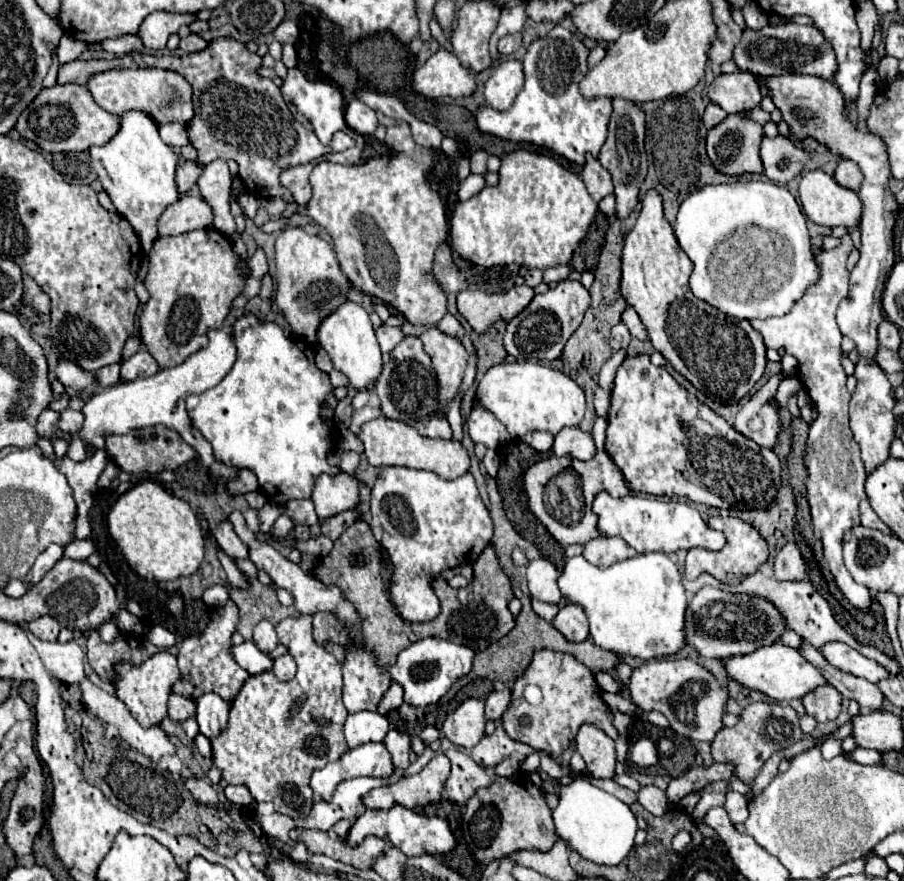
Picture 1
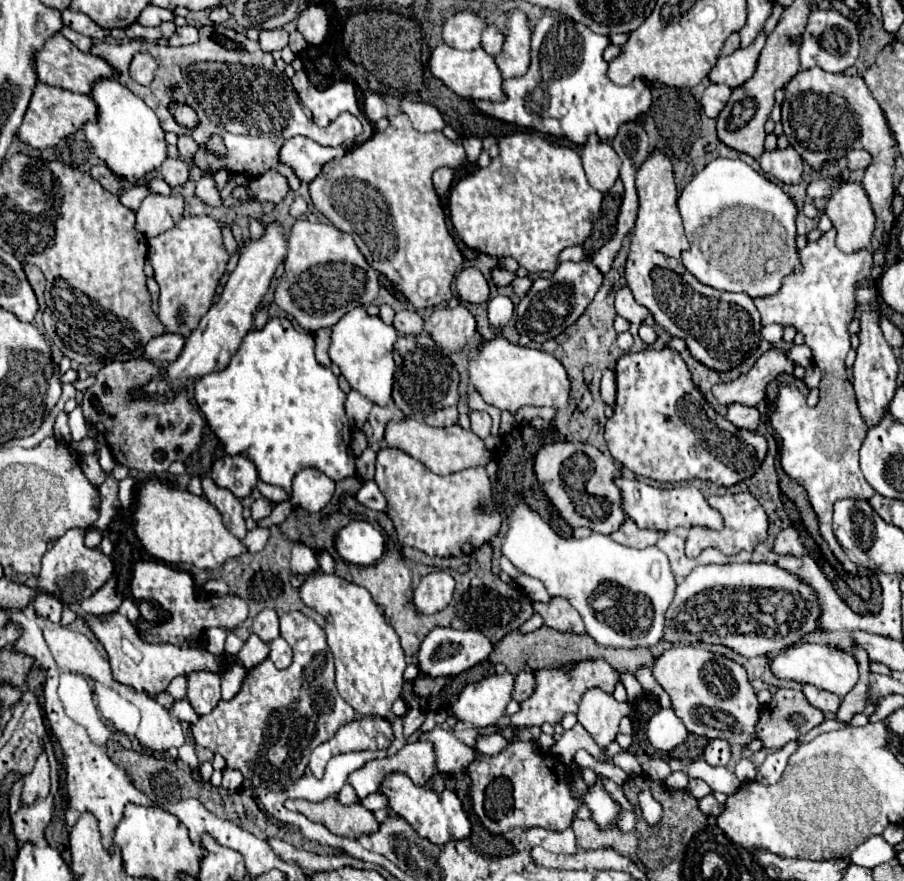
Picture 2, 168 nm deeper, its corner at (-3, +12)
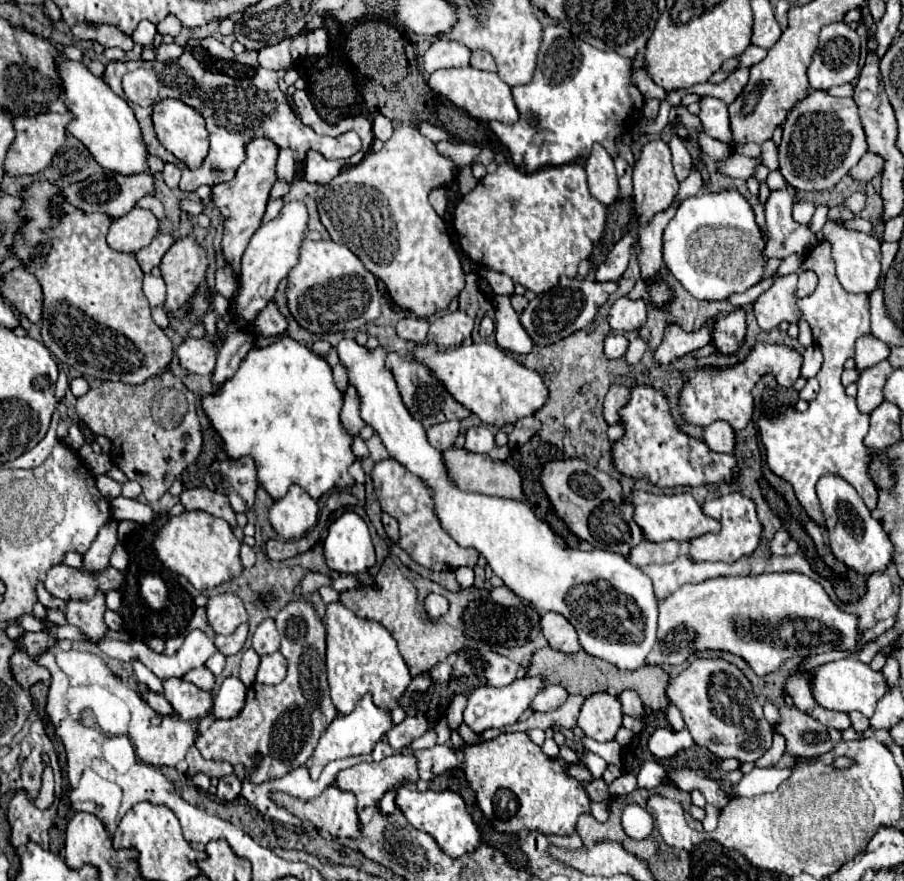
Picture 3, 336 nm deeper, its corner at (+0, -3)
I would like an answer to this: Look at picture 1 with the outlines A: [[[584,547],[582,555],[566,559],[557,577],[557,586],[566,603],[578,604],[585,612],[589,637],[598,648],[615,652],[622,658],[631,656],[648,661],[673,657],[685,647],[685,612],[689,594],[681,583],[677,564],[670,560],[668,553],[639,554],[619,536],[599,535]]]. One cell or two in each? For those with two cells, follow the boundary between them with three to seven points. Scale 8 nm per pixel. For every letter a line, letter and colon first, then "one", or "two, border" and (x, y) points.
A: two, border (639, 554), (604, 566), (592, 563), (582, 556)

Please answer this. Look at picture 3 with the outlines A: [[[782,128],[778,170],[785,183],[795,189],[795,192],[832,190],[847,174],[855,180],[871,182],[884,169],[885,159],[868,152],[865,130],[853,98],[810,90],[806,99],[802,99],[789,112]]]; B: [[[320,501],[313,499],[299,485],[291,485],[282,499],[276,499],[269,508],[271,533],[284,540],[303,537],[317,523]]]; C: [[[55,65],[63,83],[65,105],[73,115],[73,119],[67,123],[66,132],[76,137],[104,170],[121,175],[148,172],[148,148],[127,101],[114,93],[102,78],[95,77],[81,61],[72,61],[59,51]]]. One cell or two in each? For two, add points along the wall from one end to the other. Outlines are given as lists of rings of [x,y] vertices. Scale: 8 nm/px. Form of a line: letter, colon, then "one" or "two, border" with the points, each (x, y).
A: two, border (867, 151), (857, 162), (848, 173)
B: one
C: one

